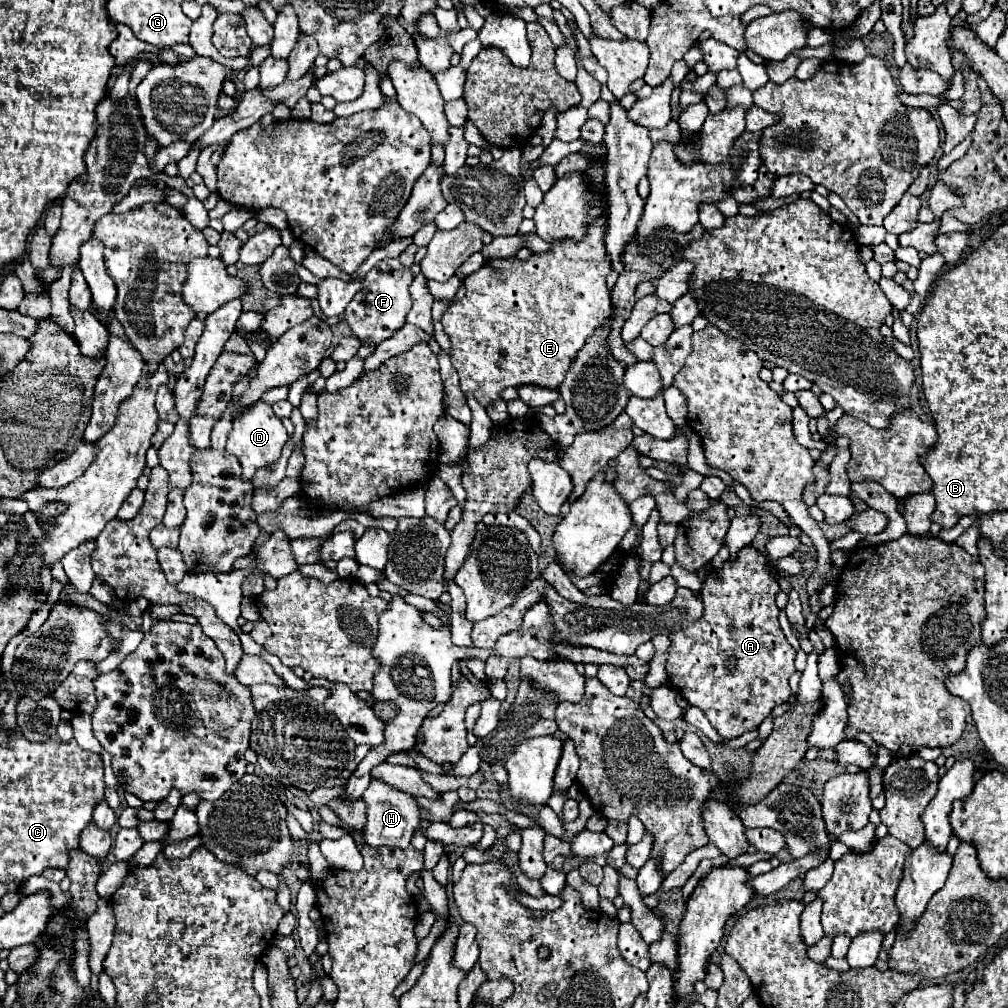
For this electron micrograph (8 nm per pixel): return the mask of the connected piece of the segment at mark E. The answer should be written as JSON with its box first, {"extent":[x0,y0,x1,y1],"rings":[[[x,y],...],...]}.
{"extent":[441,155,613,409],"rings":[[[605,155],[589,157],[589,169],[583,173],[593,197],[603,203],[603,215],[585,225],[585,237],[581,241],[553,241],[545,253],[531,253],[529,259],[487,259],[483,267],[463,279],[465,297],[455,301],[441,319],[441,325],[451,341],[451,363],[459,373],[459,385],[465,395],[473,395],[485,409],[501,399],[505,387],[539,385],[545,389],[557,389],[575,359],[575,353],[583,349],[591,333],[605,319],[611,317],[611,295],[607,289],[607,275],[613,271],[609,253],[605,249],[607,235],[607,183],[605,183]]]}

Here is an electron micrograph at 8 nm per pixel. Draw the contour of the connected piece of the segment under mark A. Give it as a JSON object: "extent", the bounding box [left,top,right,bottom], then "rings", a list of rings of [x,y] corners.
{"extent":[665,547,795,739],"rings":[[[745,547],[735,561],[729,559],[721,569],[713,569],[701,589],[705,605],[703,617],[691,627],[671,635],[669,657],[665,663],[667,685],[691,705],[699,707],[723,739],[735,739],[747,731],[755,731],[771,709],[783,705],[791,695],[789,677],[795,673],[795,649],[779,627],[779,607],[775,605],[779,583],[769,575],[767,563],[763,553]]]}

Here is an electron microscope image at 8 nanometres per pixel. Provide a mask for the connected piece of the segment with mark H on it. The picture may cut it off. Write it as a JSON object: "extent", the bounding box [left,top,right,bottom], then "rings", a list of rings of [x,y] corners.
{"extent":[363,779,419,849],"rings":[[[373,779],[371,785],[363,793],[363,801],[367,805],[367,823],[363,827],[365,843],[371,847],[401,847],[407,849],[411,845],[411,837],[419,825],[417,803],[411,795],[387,785],[381,779]]]}

